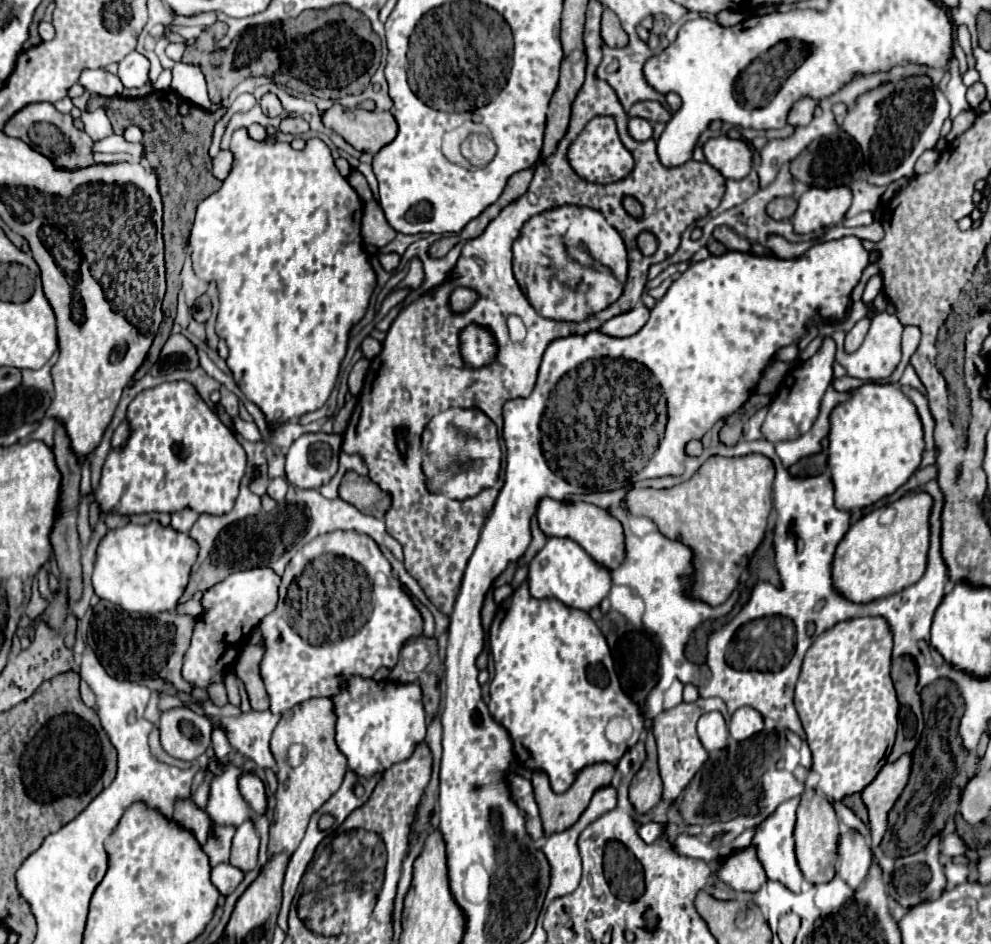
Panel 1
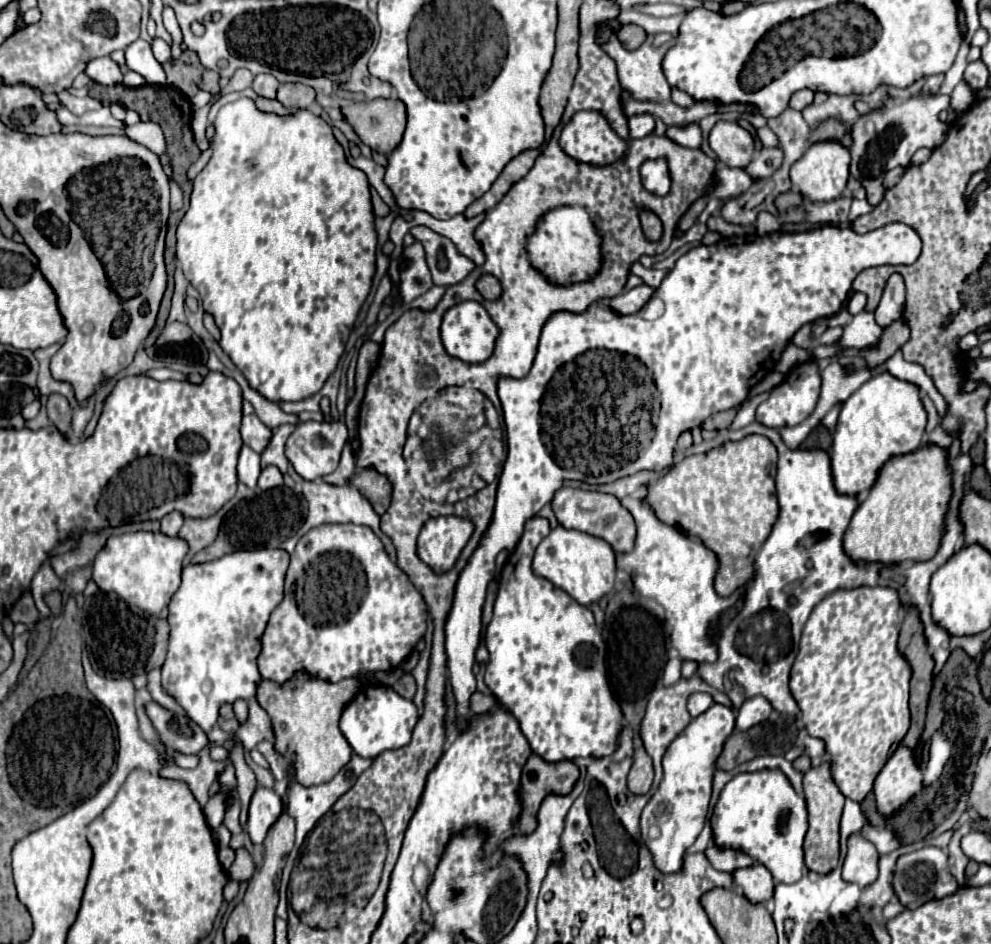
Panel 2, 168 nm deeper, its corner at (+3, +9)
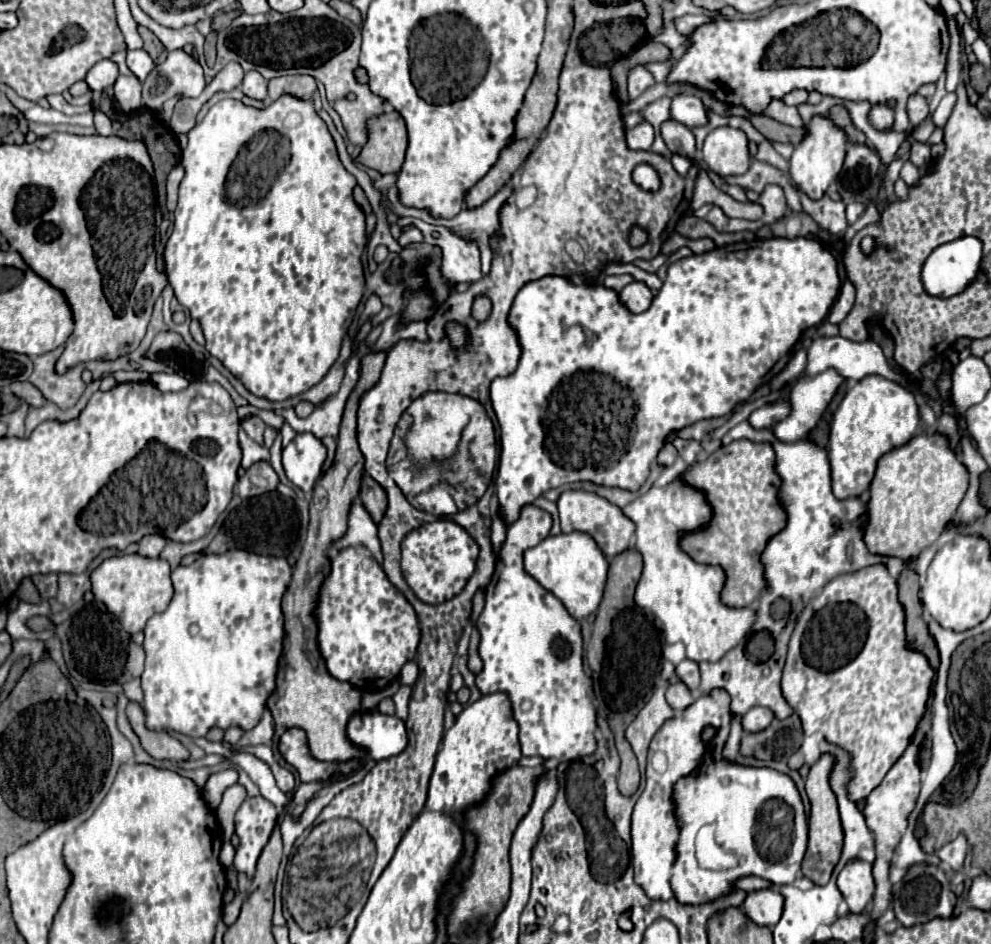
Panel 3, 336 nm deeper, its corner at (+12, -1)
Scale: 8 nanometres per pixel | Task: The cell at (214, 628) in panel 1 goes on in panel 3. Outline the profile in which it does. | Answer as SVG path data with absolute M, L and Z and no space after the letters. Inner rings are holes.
M226 550L224 554L204 554L190 566L172 570L174 596L170 606L154 614L144 628L144 712L146 728L174 730L192 738L202 738L210 728L238 726L252 730L266 708L266 700L276 688L278 660L282 654L284 616L282 596L290 584L292 570L284 558L260 556L246 550Z

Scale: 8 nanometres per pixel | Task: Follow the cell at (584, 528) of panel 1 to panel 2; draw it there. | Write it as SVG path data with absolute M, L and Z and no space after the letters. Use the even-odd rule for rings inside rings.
M561 488L553 494L551 500L551 508L553 514L557 518L557 522L563 528L573 528L573 530L581 530L585 534L591 534L595 538L605 540L615 552L631 552L633 550L633 542L635 542L635 522L631 518L631 514L621 506L621 502L611 496L611 494L601 494L601 492L587 492L587 490L579 490L579 488Z

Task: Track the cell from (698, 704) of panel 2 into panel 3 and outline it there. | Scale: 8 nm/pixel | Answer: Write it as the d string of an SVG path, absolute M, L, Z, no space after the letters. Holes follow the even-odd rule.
M672 680L670 686L668 686L668 690L666 690L666 702L674 708L674 712L682 712L694 700L690 696L688 686L682 680Z

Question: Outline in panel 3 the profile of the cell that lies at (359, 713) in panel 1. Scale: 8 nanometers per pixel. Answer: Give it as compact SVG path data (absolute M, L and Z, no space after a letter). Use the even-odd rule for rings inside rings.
M358 712L348 722L348 738L364 748L372 760L398 756L406 744L406 726L396 716L374 712Z

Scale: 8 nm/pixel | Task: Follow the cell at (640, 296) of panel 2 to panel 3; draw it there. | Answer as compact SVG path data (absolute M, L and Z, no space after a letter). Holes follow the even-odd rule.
M632 282L620 292L620 300L630 308L630 312L644 312L648 310L654 294L644 282Z

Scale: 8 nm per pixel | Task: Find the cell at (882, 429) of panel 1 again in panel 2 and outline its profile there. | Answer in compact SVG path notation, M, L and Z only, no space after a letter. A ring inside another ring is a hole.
M881 372L855 390L839 412L831 444L831 472L839 494L855 496L871 490L883 464L899 454L911 454L921 446L927 412L919 400L917 386Z

